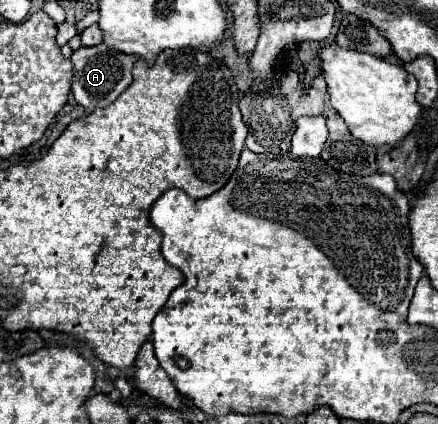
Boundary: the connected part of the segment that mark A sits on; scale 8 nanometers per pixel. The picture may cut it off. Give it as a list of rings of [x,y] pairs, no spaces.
[[[104,43],[94,47],[80,47],[72,53],[70,59],[74,63],[72,93],[76,97],[76,103],[82,105],[88,113],[92,113],[96,107],[108,107],[132,83],[132,65],[136,57],[118,53],[116,49],[110,49]]]

